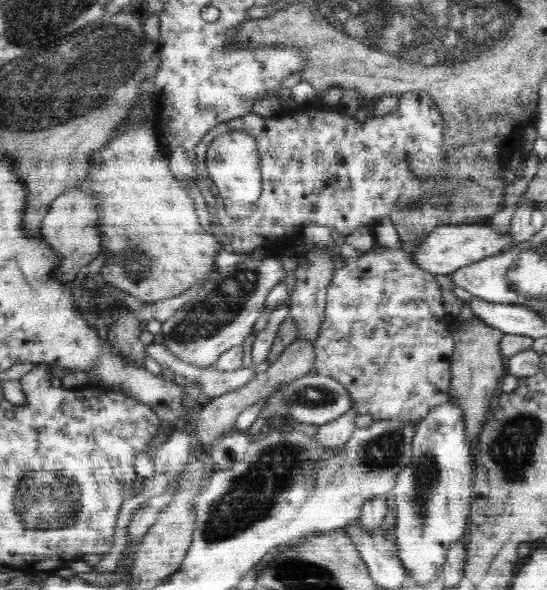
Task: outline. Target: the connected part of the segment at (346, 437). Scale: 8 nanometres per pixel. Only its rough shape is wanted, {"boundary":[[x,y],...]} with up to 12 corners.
{"boundary":[[352,411],[319,427],[318,443],[338,451],[358,429]]}

